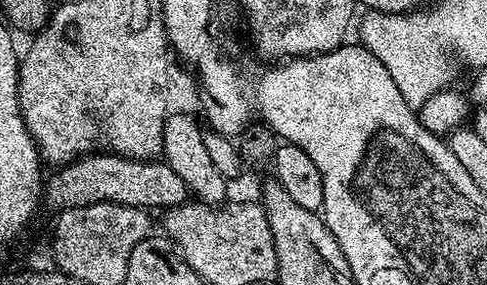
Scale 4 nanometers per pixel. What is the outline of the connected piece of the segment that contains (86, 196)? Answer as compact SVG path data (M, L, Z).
M96 151L70 161L44 183L43 198L53 211L88 206L94 202L116 202L122 206L143 209L169 209L191 198L190 186L164 161L138 161L106 151Z

